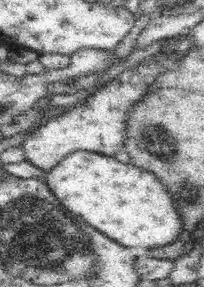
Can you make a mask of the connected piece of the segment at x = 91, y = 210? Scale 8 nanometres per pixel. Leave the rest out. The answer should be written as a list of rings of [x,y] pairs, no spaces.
[[[84,151],[73,153],[66,156],[52,172],[44,175],[49,189],[69,214],[82,219],[132,252],[144,253],[146,250],[159,249],[176,242],[181,235],[184,222],[181,215],[176,212],[170,194],[154,174],[129,163],[121,164],[110,156]]]

